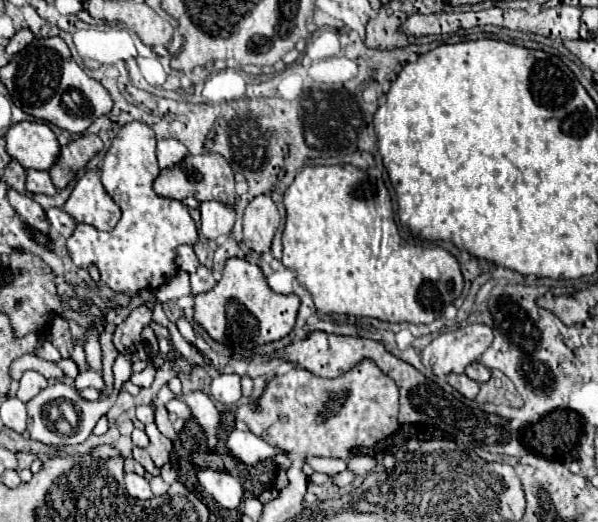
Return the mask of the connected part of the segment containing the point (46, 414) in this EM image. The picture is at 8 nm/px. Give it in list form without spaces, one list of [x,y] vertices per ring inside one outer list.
[[[119,355],[113,365],[114,389],[112,395],[104,401],[86,401],[80,397],[80,393],[66,385],[66,383],[54,383],[42,389],[34,399],[28,401],[28,433],[32,439],[46,443],[46,445],[58,445],[58,447],[70,447],[76,443],[82,443],[94,429],[96,421],[115,404],[119,390],[132,375],[132,361],[127,355]]]

